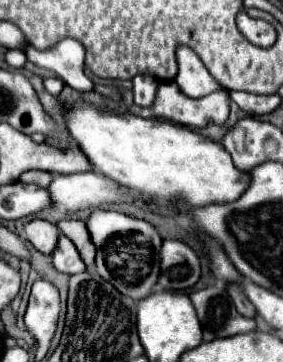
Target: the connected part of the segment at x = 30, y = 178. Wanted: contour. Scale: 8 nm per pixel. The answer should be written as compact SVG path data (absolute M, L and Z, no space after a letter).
M27 171L27 173L21 175L19 181L23 181L23 183L35 183L39 187L49 187L51 179L53 179L53 175L47 173L47 171Z

